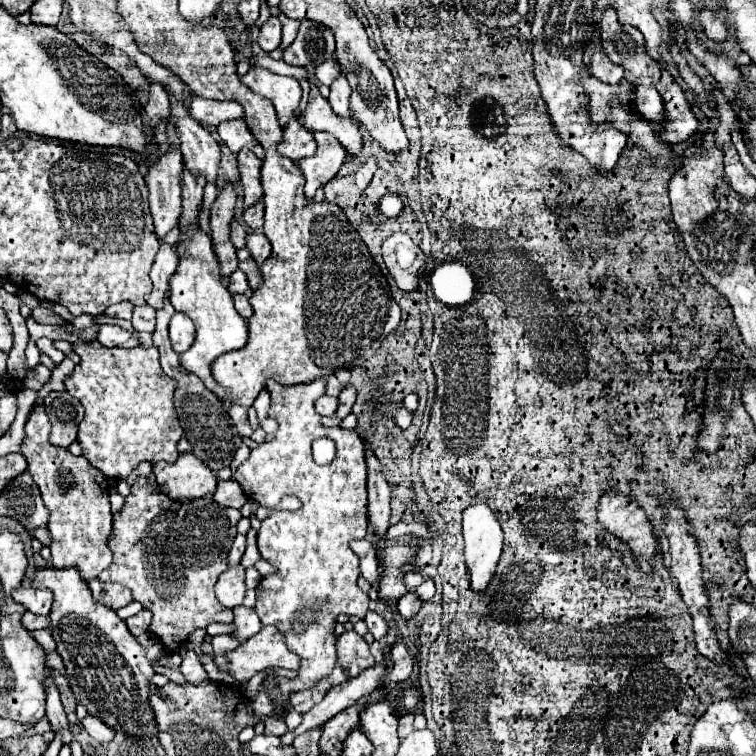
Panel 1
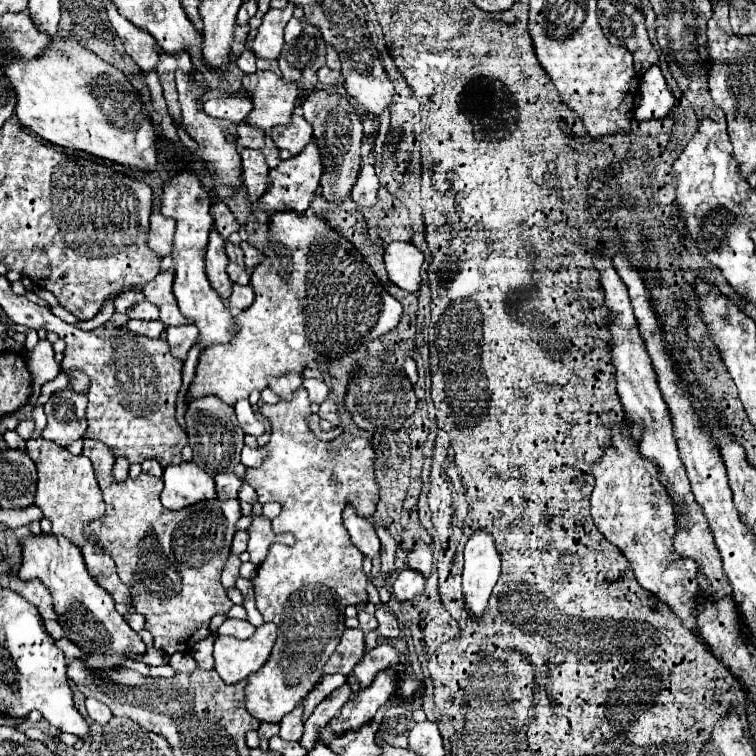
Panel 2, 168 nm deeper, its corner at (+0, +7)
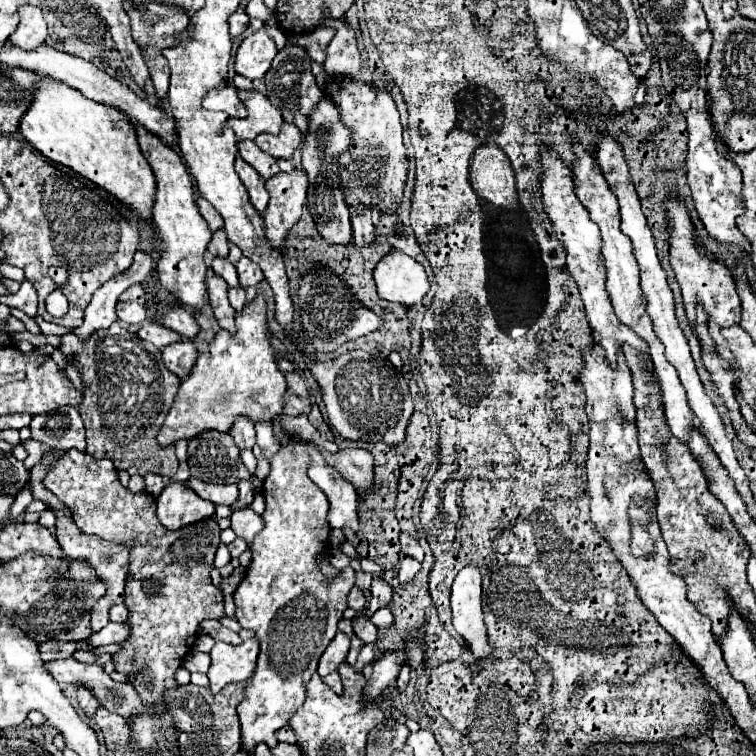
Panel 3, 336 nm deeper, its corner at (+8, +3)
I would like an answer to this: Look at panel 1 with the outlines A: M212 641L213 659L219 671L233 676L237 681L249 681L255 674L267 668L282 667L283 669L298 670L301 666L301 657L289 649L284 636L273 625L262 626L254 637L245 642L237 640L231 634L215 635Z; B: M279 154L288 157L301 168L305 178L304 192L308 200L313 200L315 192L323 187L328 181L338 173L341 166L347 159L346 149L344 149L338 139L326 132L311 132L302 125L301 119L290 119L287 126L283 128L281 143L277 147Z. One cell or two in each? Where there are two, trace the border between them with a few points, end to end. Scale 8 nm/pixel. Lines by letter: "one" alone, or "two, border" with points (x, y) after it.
A: two, border (241, 641), (226, 654), (230, 674)
B: two, border (313, 132), (312, 136), (315, 141), (314, 153), (302, 158), (296, 164)

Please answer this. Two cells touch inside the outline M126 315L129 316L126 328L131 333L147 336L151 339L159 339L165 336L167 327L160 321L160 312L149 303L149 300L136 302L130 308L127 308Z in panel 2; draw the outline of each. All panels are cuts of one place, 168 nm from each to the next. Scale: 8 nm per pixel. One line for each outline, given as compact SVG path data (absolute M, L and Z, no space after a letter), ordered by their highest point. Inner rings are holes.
M149 300L136 302L136 304L127 308L126 315L130 319L147 321L160 320L160 312L158 312L158 309L153 304L149 303Z
M130 319L126 324L126 328L129 328L131 333L137 333L137 335L147 336L151 339L159 339L165 336L167 327L160 320L138 320Z

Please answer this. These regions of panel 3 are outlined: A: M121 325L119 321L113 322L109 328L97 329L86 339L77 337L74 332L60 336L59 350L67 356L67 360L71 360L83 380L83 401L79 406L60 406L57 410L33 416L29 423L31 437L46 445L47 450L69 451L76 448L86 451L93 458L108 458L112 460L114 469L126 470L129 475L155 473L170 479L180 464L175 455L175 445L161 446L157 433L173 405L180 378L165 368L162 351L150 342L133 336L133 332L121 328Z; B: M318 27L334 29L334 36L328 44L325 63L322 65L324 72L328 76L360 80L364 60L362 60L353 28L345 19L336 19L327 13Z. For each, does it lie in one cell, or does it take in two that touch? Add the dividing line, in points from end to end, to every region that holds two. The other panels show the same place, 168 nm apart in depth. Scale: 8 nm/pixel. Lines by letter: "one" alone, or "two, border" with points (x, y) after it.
A: two, border (76, 406), (83, 422), (86, 450)
B: one

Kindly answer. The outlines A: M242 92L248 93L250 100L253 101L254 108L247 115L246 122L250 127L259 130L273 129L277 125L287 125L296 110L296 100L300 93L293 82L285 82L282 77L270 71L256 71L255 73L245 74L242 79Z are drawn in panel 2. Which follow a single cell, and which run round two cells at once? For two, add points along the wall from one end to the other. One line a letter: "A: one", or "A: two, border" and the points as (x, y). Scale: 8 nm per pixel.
A: one

